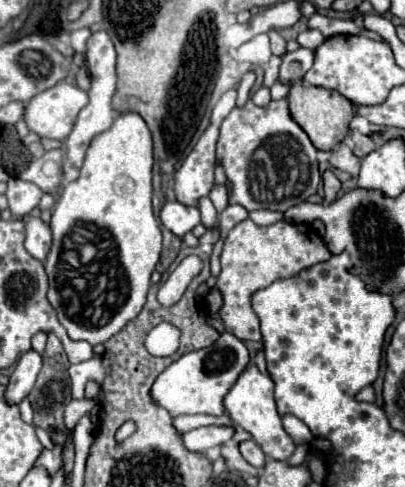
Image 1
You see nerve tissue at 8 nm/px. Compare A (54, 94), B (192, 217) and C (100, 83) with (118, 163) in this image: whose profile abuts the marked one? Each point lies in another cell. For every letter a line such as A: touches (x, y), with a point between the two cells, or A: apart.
A: apart
B: touches (160, 222)
C: touches (92, 140)

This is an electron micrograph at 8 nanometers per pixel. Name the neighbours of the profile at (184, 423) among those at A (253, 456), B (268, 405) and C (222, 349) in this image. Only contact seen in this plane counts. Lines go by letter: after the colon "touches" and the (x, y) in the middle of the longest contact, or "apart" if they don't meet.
A: apart
B: touches (230, 419)
C: touches (199, 413)

